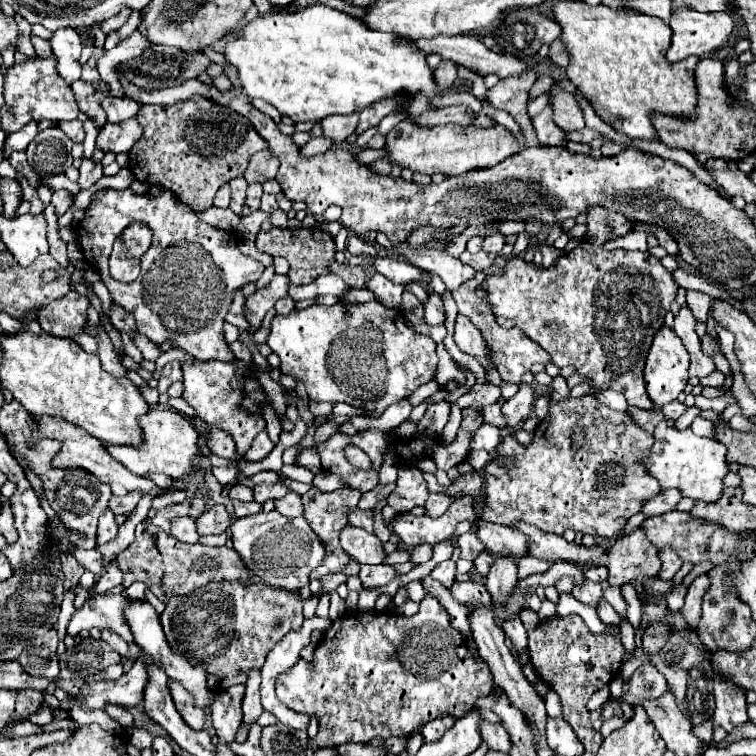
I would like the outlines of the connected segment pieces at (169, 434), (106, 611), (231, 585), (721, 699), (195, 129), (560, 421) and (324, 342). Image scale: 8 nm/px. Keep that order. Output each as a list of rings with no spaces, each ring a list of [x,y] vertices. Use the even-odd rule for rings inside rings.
[[[152,408],[148,414],[144,414],[140,418],[140,426],[144,432],[144,444],[140,444],[138,448],[114,446],[114,444],[106,446],[108,452],[118,462],[122,462],[130,472],[140,474],[140,476],[152,474],[152,472],[162,472],[162,474],[178,480],[196,470],[194,460],[198,460],[202,456],[200,446],[204,440],[186,416],[182,416],[170,408]]]
[[[96,594],[90,602],[86,602],[80,610],[74,612],[70,624],[68,624],[68,634],[76,636],[82,630],[90,628],[108,628],[116,634],[120,634],[129,645],[126,656],[128,662],[123,663],[124,673],[131,669],[135,662],[140,648],[134,642],[130,628],[126,626],[126,620],[122,618],[122,606],[126,606],[126,594]]]
[[[212,582],[188,596],[172,598],[166,604],[166,610],[160,614],[160,622],[166,630],[170,648],[174,648],[174,654],[184,656],[190,664],[206,666],[206,684],[210,686],[210,690],[214,690],[214,694],[220,694],[234,684],[244,684],[250,670],[260,670],[266,654],[274,648],[274,642],[282,640],[290,630],[300,630],[304,618],[302,600],[294,592],[278,590],[266,586],[264,582]]]
[[[714,674],[714,696],[714,724],[720,724],[726,732],[732,732],[734,728],[750,722],[746,714],[746,696],[738,692],[730,680],[724,682],[724,678],[720,678],[718,674]]]
[[[194,96],[188,102],[178,102],[174,106],[142,106],[136,120],[144,128],[144,134],[128,152],[128,168],[142,184],[170,190],[178,200],[186,202],[194,210],[210,208],[218,188],[232,178],[242,176],[252,154],[268,148],[268,142],[254,130],[248,118],[202,96]]]
[[[592,394],[564,402],[550,400],[550,412],[536,428],[530,446],[520,446],[514,436],[500,442],[498,454],[514,458],[514,470],[502,470],[494,462],[486,464],[488,508],[480,518],[502,526],[526,522],[552,534],[564,534],[572,528],[592,536],[618,538],[628,518],[642,512],[642,506],[660,494],[658,482],[646,474],[644,464],[652,444],[654,436],[642,430],[628,412],[616,412]],[[574,424],[586,430],[586,442],[578,449],[571,447]]]
[[[376,300],[352,306],[348,316],[344,316],[340,306],[316,304],[304,310],[294,310],[288,316],[276,316],[272,320],[268,346],[280,358],[280,370],[304,382],[310,400],[346,402],[356,410],[364,410],[370,418],[380,418],[390,404],[398,402],[400,398],[408,398],[422,382],[434,379],[438,364],[434,340],[408,328],[402,310],[386,308]]]

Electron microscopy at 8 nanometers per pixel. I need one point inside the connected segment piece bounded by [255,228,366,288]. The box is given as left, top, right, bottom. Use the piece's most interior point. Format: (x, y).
(310, 252)

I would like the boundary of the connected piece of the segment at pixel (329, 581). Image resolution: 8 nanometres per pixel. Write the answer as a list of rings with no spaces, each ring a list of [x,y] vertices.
[[[328,574],[328,576],[322,576],[320,578],[320,584],[322,584],[322,590],[324,592],[336,590],[342,582],[346,582],[346,576],[344,574]]]

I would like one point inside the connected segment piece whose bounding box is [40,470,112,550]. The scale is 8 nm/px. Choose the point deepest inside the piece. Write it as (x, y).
(79, 498)

